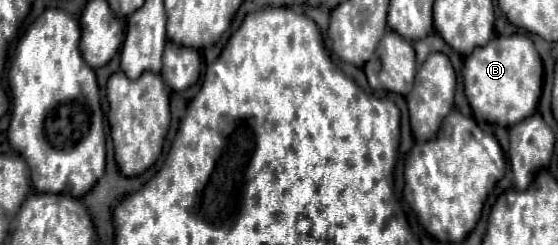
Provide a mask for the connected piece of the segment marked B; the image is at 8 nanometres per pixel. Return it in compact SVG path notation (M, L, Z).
M512 34L512 36L496 36L488 46L476 48L464 64L464 92L474 112L474 118L482 118L490 124L514 126L520 120L532 116L536 112L540 94L542 94L542 60L526 34Z

